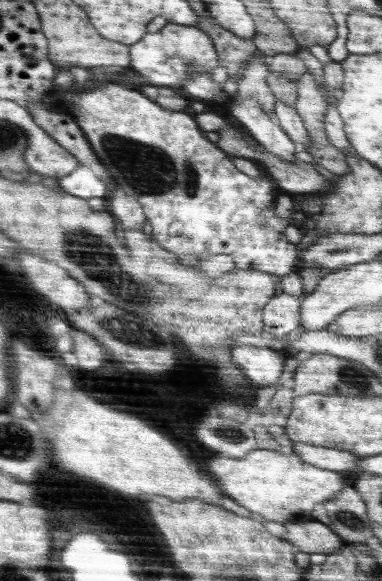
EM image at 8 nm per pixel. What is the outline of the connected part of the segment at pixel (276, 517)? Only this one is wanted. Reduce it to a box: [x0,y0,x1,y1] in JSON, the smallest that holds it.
[208,448,348,523]

